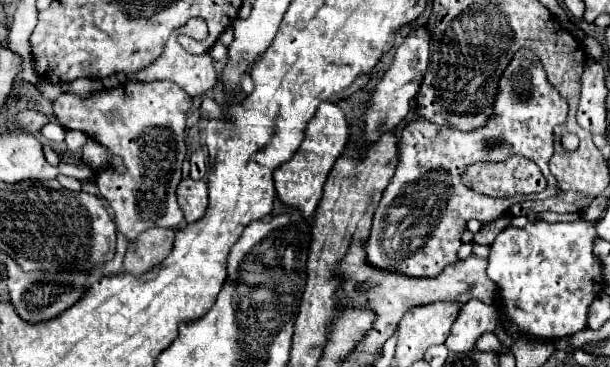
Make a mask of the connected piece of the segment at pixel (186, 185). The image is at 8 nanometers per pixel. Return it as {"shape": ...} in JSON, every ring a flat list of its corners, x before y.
{"shape":[[183,177,177,187,177,199,183,209,185,221,193,223,205,215,207,209,207,183,203,179]]}

